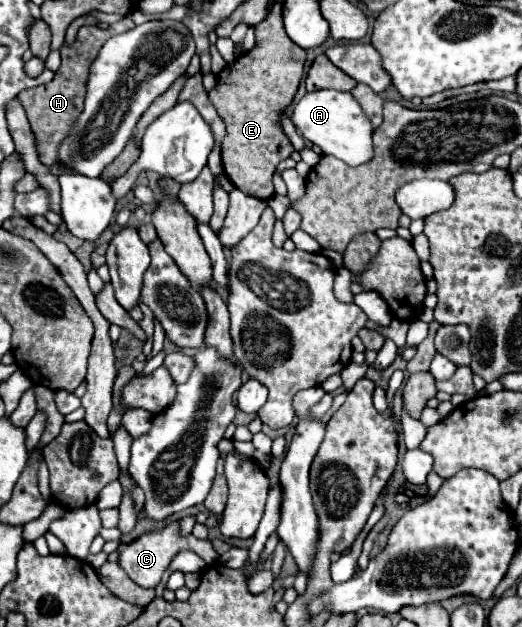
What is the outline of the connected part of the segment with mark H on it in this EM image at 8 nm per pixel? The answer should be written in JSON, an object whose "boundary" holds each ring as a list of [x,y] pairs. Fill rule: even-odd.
{"boundary":[[[126,16],[120,22],[112,24],[108,30],[102,30],[98,26],[82,26],[78,30],[76,42],[72,46],[62,46],[60,54],[62,54],[62,64],[56,70],[54,78],[48,84],[36,86],[36,88],[28,88],[22,90],[18,94],[18,100],[22,102],[32,132],[36,136],[36,146],[38,146],[38,154],[40,154],[40,162],[42,164],[54,164],[58,160],[58,148],[64,142],[64,138],[68,138],[68,134],[72,132],[76,118],[82,114],[84,110],[84,96],[86,96],[86,86],[88,86],[88,76],[90,76],[90,64],[96,60],[100,48],[104,46],[104,42],[116,34],[122,34],[126,30],[132,30],[136,24]]]}

